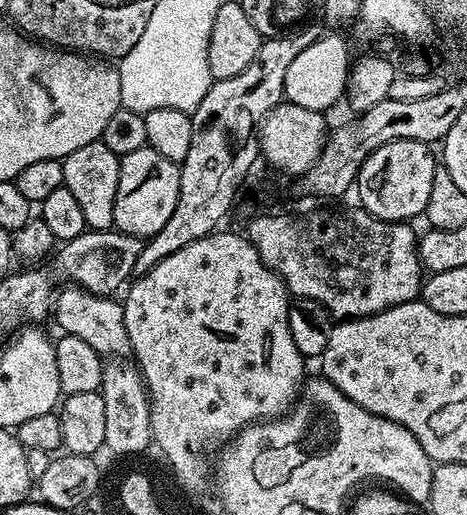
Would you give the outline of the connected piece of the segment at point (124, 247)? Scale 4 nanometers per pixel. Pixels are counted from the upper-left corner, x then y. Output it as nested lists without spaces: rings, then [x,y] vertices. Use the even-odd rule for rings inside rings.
[[[88,228],[81,236],[73,236],[73,240],[62,243],[54,251],[55,274],[59,278],[67,278],[63,280],[80,286],[91,294],[114,295],[116,293],[114,290],[122,291],[125,283],[132,277],[133,264],[137,264],[137,256],[143,243],[144,239],[122,234],[120,230],[114,228],[109,230]]]

